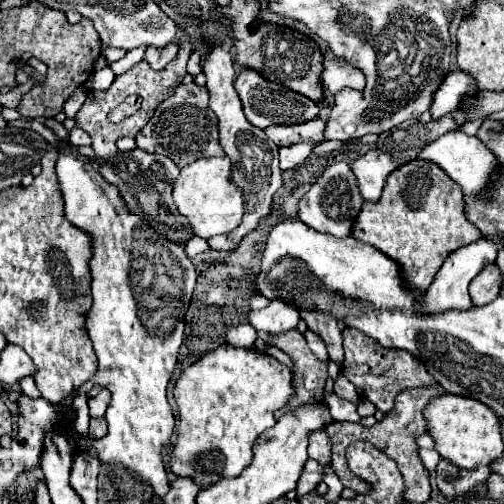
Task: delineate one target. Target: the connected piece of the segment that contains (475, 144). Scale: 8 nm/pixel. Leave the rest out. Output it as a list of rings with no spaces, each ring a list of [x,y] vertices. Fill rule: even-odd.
[[[460,131],[446,133],[446,135],[438,137],[434,143],[430,143],[428,147],[424,147],[424,151],[420,153],[420,157],[428,159],[432,163],[438,163],[462,187],[462,191],[466,195],[480,193],[492,181],[492,175],[498,171],[498,161],[486,149],[486,145],[478,137],[470,137],[470,135],[460,133]]]

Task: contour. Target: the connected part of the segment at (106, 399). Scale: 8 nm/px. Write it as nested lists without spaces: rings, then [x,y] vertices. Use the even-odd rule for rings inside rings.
[[[106,387],[100,389],[100,393],[92,399],[88,399],[88,407],[90,407],[90,417],[104,417],[106,409],[110,405],[110,393]]]

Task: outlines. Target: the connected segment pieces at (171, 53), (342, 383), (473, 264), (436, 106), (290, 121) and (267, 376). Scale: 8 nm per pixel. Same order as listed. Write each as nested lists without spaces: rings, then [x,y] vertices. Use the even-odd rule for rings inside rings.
[[[172,43],[172,47],[168,47],[168,51],[156,51],[156,47],[148,47],[144,59],[150,63],[150,67],[154,67],[156,71],[160,71],[170,61],[174,61],[176,55],[178,55],[178,43]]]
[[[340,375],[340,377],[334,381],[334,393],[336,393],[338,397],[350,401],[350,403],[358,403],[358,401],[360,401],[354,385],[352,385],[344,375]]]
[[[482,237],[480,241],[472,243],[472,245],[464,245],[456,251],[452,251],[452,255],[448,255],[448,259],[444,261],[444,267],[438,271],[434,283],[428,287],[428,291],[424,293],[424,311],[448,311],[448,309],[470,309],[472,301],[468,295],[468,283],[490,263],[496,261],[496,253],[498,247],[494,241]]]
[[[464,71],[450,73],[448,79],[444,79],[444,87],[436,91],[436,99],[432,101],[432,107],[430,107],[432,117],[440,119],[448,111],[452,111],[456,117],[456,109],[462,101],[462,95],[472,91],[474,91],[474,79],[470,75],[466,75]]]
[[[244,69],[236,81],[234,81],[234,87],[242,99],[242,105],[244,105],[244,115],[246,119],[254,125],[254,127],[260,127],[260,129],[266,129],[270,125],[300,125],[300,123],[306,123],[306,121],[312,121],[312,119],[318,119],[318,113],[320,113],[320,105],[314,103],[312,99],[300,95],[300,93],[294,93],[290,89],[286,89],[284,85],[276,85],[276,83],[270,83],[266,81],[262,75],[258,75],[256,71],[248,71]]]
[[[220,345],[218,349],[206,353],[188,369],[184,369],[174,387],[180,421],[178,421],[178,443],[176,449],[172,449],[168,467],[176,475],[192,477],[202,487],[214,485],[216,481],[226,477],[240,475],[252,463],[252,445],[256,443],[256,437],[264,429],[274,427],[276,423],[274,411],[282,409],[294,395],[296,389],[292,387],[292,371],[284,363],[280,363],[272,355],[258,353],[256,349],[250,347]]]

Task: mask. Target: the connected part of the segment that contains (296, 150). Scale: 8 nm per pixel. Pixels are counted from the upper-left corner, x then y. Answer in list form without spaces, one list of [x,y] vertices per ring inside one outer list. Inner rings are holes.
[[[298,143],[298,145],[292,145],[292,147],[284,147],[280,149],[280,169],[286,171],[286,169],[292,169],[294,165],[302,163],[312,151],[312,145],[310,143]]]

